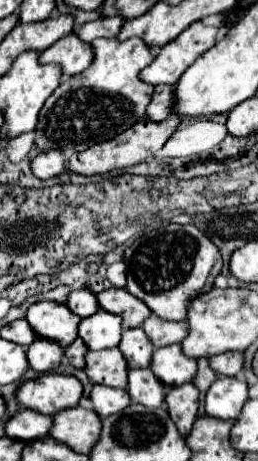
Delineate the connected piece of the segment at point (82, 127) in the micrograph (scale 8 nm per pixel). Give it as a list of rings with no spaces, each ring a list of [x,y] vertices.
[[[139,37],[127,41],[97,39],[91,45],[95,49],[95,61],[83,73],[63,81],[41,109],[35,143],[43,151],[81,151],[123,133],[147,117],[147,105],[153,97],[155,85],[141,81],[139,73],[155,59],[151,47]]]

